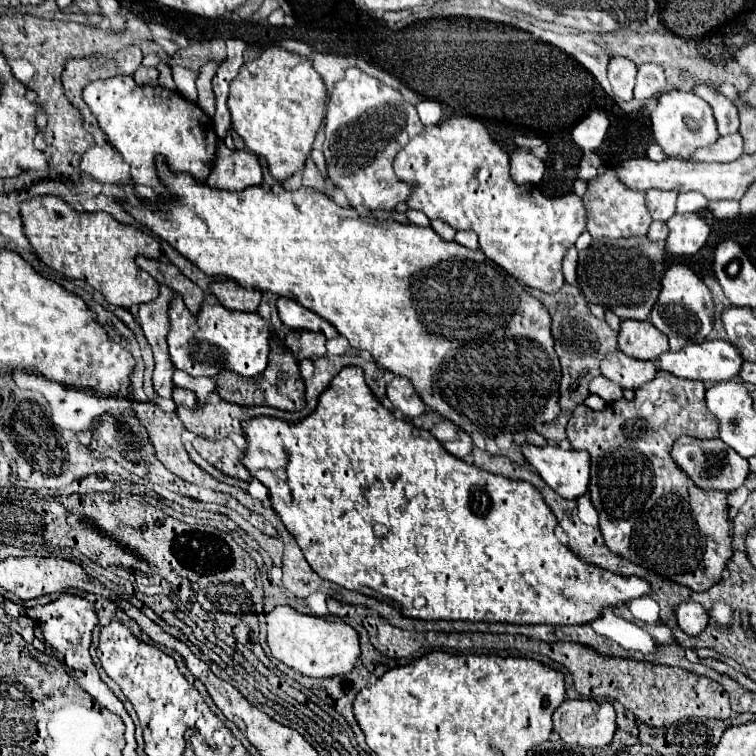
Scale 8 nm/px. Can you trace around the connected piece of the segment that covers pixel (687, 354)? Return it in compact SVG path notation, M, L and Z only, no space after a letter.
M703 340L701 344L687 344L679 352L671 352L669 350L669 352L663 352L659 356L659 368L667 370L667 372L671 372L673 376L679 376L679 378L701 380L707 386L709 384L717 384L717 382L733 380L739 374L741 364L743 364L741 354L737 352L737 348L733 348L725 340Z

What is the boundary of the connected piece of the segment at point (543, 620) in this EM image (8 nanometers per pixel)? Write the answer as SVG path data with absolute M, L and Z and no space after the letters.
M357 366L343 368L337 378L333 378L327 392L321 394L317 410L307 416L305 420L297 424L283 422L279 418L251 418L243 424L245 436L249 442L249 450L245 452L243 464L255 476L261 480L271 494L271 504L279 518L283 520L285 528L293 534L299 548L305 554L305 560L309 566L325 580L339 584L345 590L355 590L359 594L393 602L399 612L407 618L419 618L419 620L471 620L471 622L509 622L509 624L591 624L601 616L603 608L627 604L633 598L641 598L651 594L651 584L639 576L619 576L613 572L607 572L603 568L597 568L595 564L587 564L579 560L565 544L559 542L555 536L557 518L545 504L541 492L525 480L509 480L497 474L489 474L485 470L479 470L473 464L467 464L461 458L455 458L453 454L445 452L441 442L427 430L415 428L405 418L397 418L393 412L383 408L383 404L373 396L373 392L367 388L363 380L363 372Z

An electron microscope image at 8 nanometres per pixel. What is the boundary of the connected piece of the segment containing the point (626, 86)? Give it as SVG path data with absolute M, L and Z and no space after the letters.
M611 58L607 72L609 72L609 82L613 86L613 92L623 100L631 100L637 66L629 58Z

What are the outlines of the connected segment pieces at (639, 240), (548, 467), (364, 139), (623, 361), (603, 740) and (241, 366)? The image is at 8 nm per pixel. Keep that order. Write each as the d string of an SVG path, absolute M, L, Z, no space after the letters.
M633 236L633 238L599 238L593 240L591 246L583 252L579 252L579 286L583 296L589 302L601 304L603 308L609 308L615 312L621 320L633 318L633 320L647 320L649 312L653 310L653 304L657 302L657 296L661 292L661 276L665 272L665 242L651 242L645 240L645 236Z
M523 444L523 454L541 478L563 498L579 498L589 490L591 456L585 450L563 450L561 446L529 446Z
M355 66L347 68L345 78L333 86L327 104L323 154L331 182L345 192L353 208L363 206L367 210L393 212L395 204L405 202L411 194L411 188L393 172L393 152L399 152L421 130L423 124L415 106L409 104L401 92Z
M615 350L611 352L603 362L601 362L601 374L617 384L621 384L623 388L639 388L641 384L647 384L649 380L653 380L653 376L657 376L659 368L655 362L647 362L647 360L635 360L631 356L625 356L623 352Z
M587 698L565 700L553 714L553 732L571 746L607 746L613 740L615 728L615 710L609 702L595 702Z
M181 298L171 300L169 308L171 332L167 336L169 356L175 368L191 376L217 376L221 370L237 372L245 378L257 376L267 366L271 328L269 322L257 312L235 312L219 302L203 302L197 316L185 308Z

